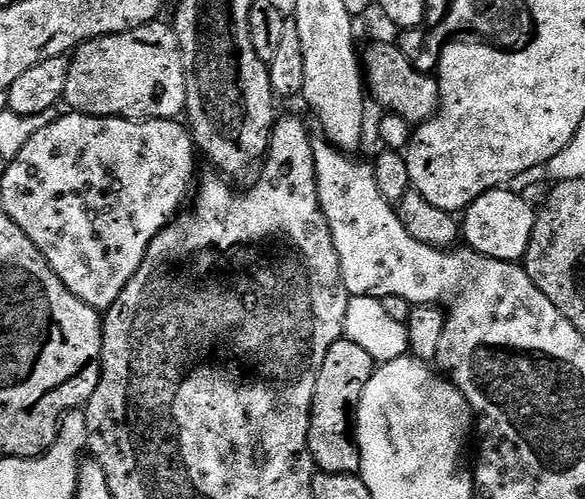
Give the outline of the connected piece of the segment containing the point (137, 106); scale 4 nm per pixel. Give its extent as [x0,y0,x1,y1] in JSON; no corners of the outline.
[64,21,187,119]

